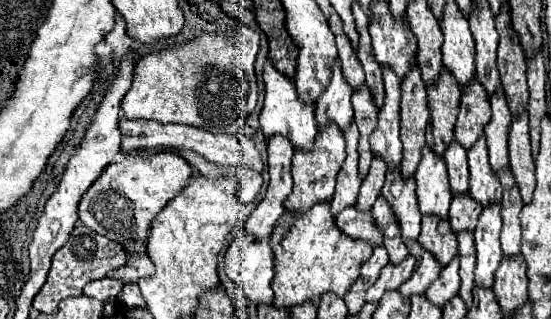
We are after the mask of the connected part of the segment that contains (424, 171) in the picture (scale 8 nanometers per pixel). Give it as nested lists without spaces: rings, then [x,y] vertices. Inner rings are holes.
[[[428,144],[422,148],[422,160],[414,178],[418,186],[416,194],[422,214],[446,216],[452,198],[446,162],[442,156],[434,154],[434,150]]]

